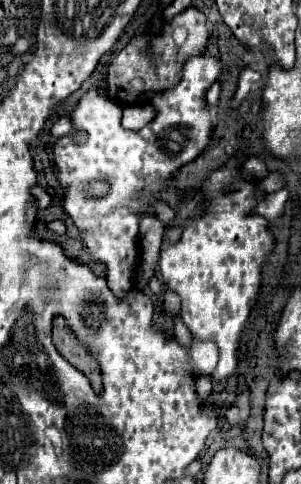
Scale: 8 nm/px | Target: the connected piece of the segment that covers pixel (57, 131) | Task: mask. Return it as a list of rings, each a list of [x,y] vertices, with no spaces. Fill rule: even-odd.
[[[62,116],[62,118],[58,118],[56,122],[54,122],[54,126],[52,126],[52,134],[56,136],[56,138],[60,138],[60,136],[72,136],[72,132],[74,132],[74,124],[72,124],[72,120],[70,120],[70,116]]]

